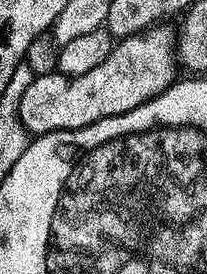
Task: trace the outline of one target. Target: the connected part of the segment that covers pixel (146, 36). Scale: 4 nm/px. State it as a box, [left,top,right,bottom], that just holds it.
[19,28,174,135]

